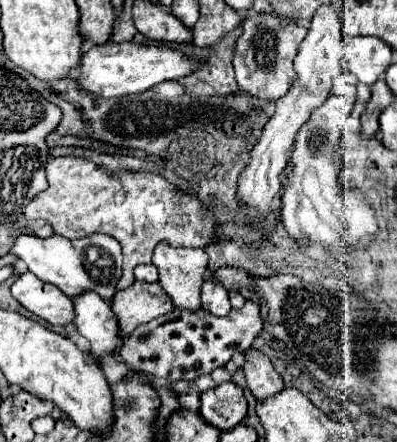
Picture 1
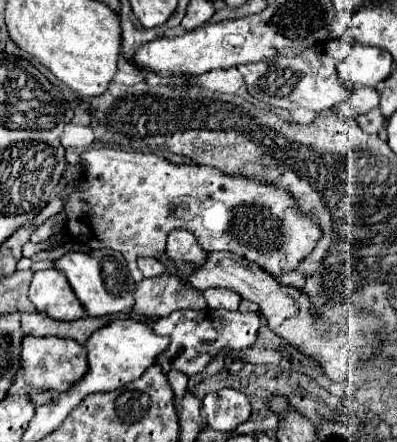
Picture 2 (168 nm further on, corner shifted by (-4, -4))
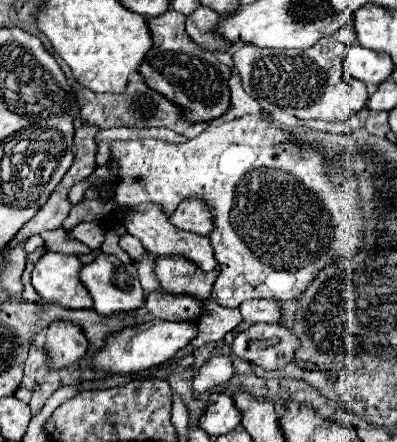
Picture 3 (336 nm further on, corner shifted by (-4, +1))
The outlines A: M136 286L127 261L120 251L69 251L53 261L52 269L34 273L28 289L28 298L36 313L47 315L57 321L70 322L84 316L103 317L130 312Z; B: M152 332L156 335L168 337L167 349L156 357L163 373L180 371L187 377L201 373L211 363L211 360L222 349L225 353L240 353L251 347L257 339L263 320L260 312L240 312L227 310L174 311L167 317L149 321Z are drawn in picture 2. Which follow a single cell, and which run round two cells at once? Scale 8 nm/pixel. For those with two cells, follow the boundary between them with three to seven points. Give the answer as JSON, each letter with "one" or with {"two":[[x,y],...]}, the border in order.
{"A":{"two":[[52,268],[58,270],[66,279],[71,292],[79,301],[86,315]]},"B":"one"}

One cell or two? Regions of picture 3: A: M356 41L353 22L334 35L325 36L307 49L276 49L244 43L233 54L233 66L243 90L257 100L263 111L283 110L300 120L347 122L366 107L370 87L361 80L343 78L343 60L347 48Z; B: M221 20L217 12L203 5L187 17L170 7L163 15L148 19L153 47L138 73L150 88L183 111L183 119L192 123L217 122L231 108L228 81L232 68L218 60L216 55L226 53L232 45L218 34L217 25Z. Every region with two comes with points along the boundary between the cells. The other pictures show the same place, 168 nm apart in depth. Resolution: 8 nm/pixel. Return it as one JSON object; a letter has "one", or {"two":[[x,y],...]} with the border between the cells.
{"A":"one","B":{"two":[[186,17],[185,33],[200,47],[215,53]]}}

